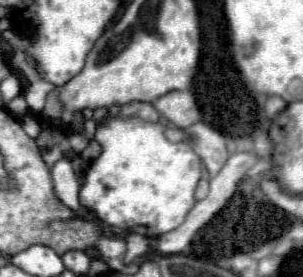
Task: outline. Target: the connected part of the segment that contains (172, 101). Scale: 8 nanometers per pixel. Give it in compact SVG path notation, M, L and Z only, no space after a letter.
M187 90L169 92L161 98L157 98L153 102L153 106L165 120L175 124L177 128L187 128L187 126L191 126L191 122L201 120L201 112L195 104L195 96L193 96L193 92L187 92Z

